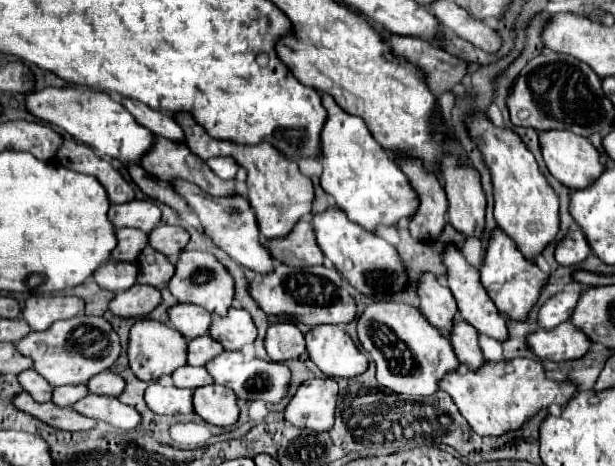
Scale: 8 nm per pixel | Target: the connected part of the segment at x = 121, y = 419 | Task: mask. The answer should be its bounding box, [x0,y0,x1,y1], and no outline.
[71,394,141,430]

